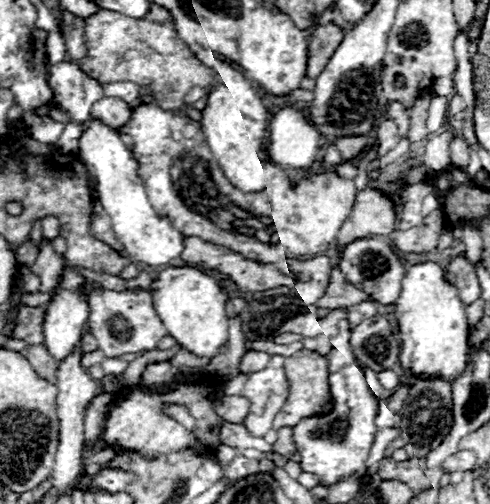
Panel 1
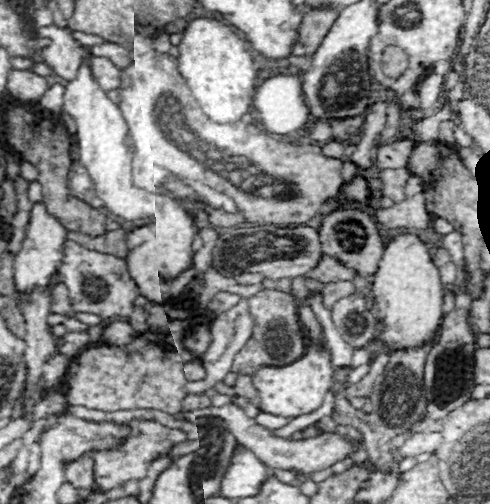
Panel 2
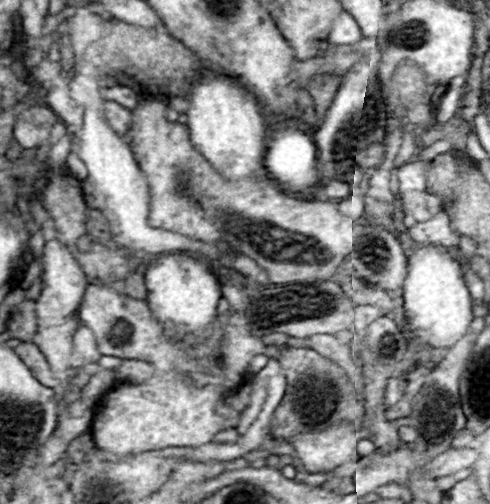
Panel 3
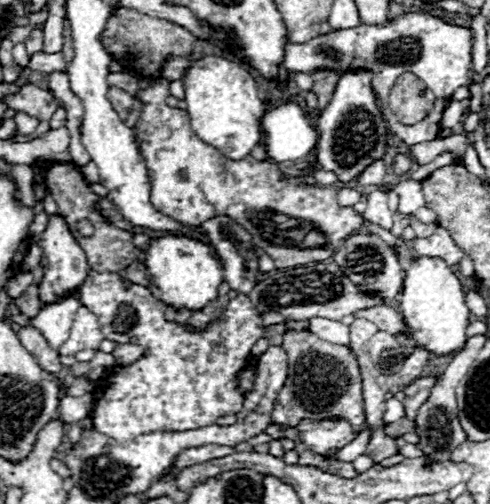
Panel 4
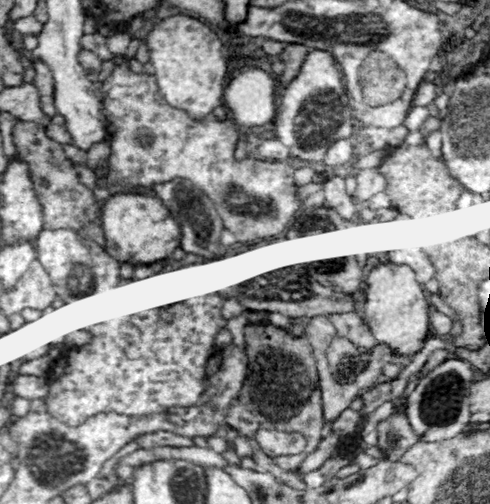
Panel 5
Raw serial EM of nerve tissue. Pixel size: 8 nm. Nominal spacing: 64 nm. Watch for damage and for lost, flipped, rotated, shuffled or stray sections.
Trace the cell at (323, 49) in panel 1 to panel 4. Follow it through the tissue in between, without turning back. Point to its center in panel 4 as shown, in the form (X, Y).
(324, 82)

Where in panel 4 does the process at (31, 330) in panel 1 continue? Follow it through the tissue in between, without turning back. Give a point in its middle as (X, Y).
(29, 304)

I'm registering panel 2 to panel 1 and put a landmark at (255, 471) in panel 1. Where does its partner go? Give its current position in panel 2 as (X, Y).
(210, 409)

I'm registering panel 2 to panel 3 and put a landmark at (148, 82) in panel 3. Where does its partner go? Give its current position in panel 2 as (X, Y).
(140, 13)

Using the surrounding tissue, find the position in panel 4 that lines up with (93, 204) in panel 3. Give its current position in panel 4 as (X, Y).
(94, 189)

